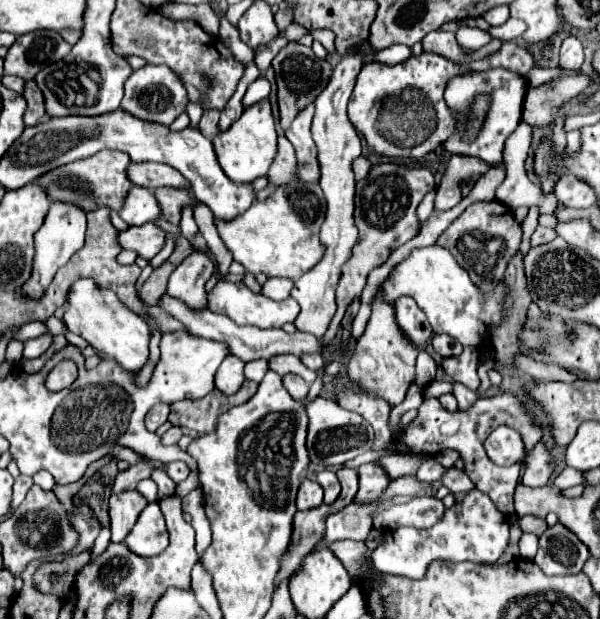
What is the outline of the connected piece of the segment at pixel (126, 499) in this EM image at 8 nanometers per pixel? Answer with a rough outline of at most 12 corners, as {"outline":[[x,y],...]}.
{"outline":[[140,492],[110,496],[112,542],[124,542],[146,500]]}

